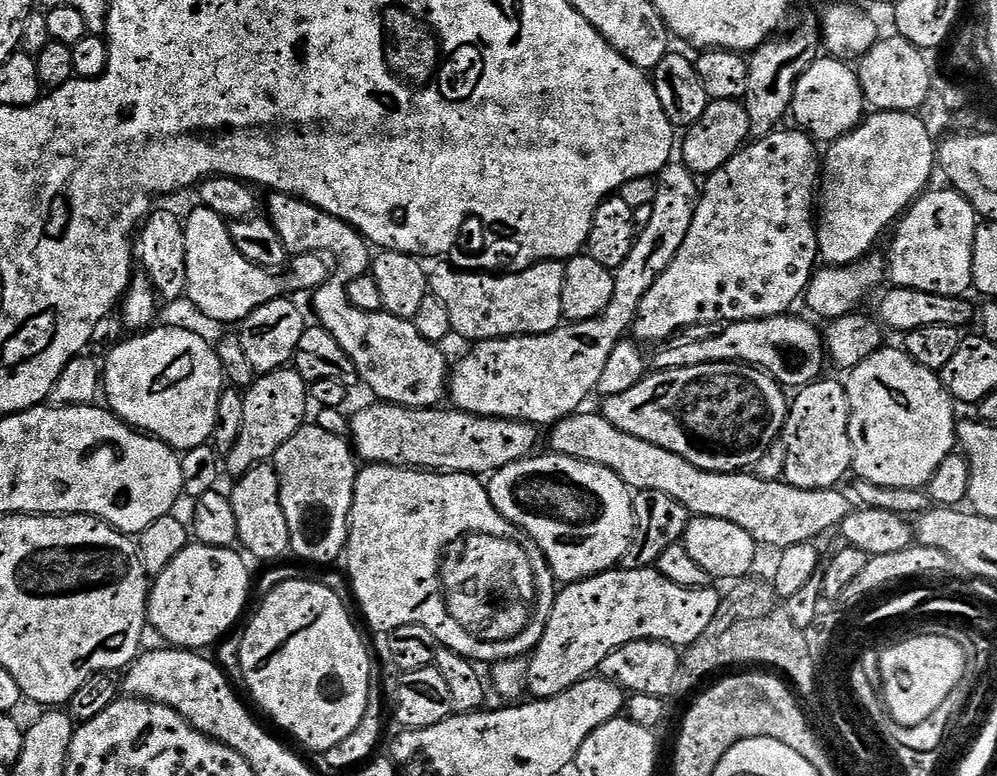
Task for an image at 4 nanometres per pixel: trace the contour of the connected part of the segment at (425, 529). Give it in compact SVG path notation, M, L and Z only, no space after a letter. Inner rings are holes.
M368 464L359 469L350 513L346 561L348 576L352 579L352 592L370 627L387 634L398 630L398 626L426 626L426 630L434 634L437 645L454 650L470 660L470 638L444 612L446 578L440 574L446 562L444 556L450 548L454 548L452 538L464 530L504 532L504 528L520 529L492 505L487 487L476 480L479 479L467 472L396 468L393 464Z

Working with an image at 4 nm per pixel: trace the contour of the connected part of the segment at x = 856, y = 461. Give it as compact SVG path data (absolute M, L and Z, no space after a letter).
M881 348L847 373L848 433L852 439L852 468L861 481L874 486L923 489L931 482L932 475L940 469L944 459L953 455L957 447L957 405L952 395L945 390L937 373L923 368L907 352L896 348Z

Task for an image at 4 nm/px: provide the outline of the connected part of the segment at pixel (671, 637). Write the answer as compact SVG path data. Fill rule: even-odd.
M620 566L610 572L599 572L596 576L591 576L585 580L577 580L575 584L563 585L559 590L561 592L557 594L556 601L552 604L552 613L549 614L548 620L546 619L544 624L544 637L542 637L540 644L534 650L534 655L527 661L528 682L526 688L529 693L533 692L531 695L536 698L557 696L557 694L564 692L567 688L573 688L580 680L587 680L589 676L599 669L600 664L611 652L626 646L628 643L638 642L639 640L658 640L675 646L692 644L702 634L702 630L706 630L706 626L710 626L710 622L714 622L714 614L718 614L722 599L721 593L716 593L717 589L715 587L683 588L674 582L670 582L661 572L656 571L655 567L625 568Z

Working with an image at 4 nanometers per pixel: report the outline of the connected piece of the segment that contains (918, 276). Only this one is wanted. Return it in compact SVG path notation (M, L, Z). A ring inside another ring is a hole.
M955 190L923 193L895 225L892 249L886 252L886 272L898 288L926 294L963 297L972 288L974 234L978 217L974 206Z

